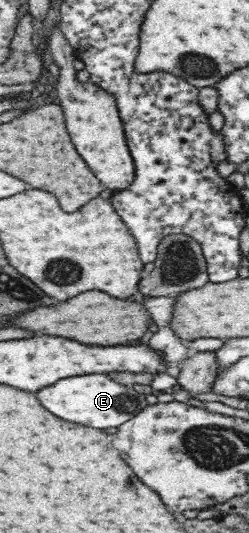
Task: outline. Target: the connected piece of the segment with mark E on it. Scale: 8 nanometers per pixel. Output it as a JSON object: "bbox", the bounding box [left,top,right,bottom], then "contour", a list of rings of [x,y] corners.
{"bbox":[38,374,149,430],"contour":[[[107,374],[66,377],[56,381],[54,385],[44,387],[38,393],[38,399],[50,413],[54,413],[66,421],[82,423],[82,425],[90,425],[90,427],[102,430],[108,429],[108,427],[120,427],[149,405],[146,394],[136,392],[132,386],[116,382]]]}

